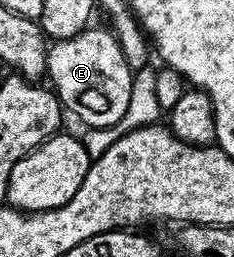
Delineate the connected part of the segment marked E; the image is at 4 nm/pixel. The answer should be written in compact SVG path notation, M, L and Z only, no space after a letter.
M89 26L69 40L57 40L48 49L47 79L61 105L88 128L117 124L130 106L133 72L127 65L115 35L107 27Z

